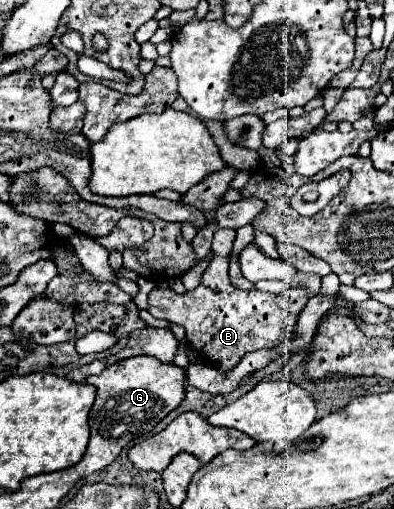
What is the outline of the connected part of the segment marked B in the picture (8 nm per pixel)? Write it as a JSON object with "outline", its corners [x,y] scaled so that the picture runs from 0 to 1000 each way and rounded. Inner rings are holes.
{"outline":[[[553,491],[523,527],[508,562],[487,574],[447,578],[437,570],[391,566],[376,578],[376,613],[391,625],[457,637],[472,648],[487,692],[563,731],[584,731],[629,692],[731,672],[741,648],[751,648],[751,625],[777,601],[777,570],[766,566],[741,562],[706,582],[660,570],[619,574],[594,566],[579,546],[579,503],[584,495]]]}

